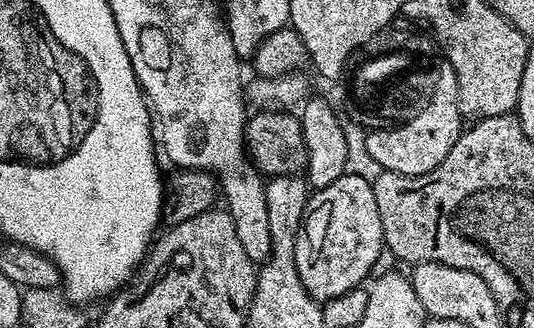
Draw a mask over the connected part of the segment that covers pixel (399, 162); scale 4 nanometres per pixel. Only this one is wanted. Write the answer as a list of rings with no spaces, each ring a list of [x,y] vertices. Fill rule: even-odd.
[[[443,61],[443,80],[439,82],[439,91],[435,94],[435,103],[411,123],[411,127],[403,127],[403,131],[390,131],[390,133],[377,133],[374,129],[366,132],[366,141],[369,157],[373,157],[384,171],[401,173],[402,175],[424,175],[445,157],[449,157],[449,149],[465,127],[465,117],[459,111],[459,90],[457,89],[457,73],[453,65]]]

